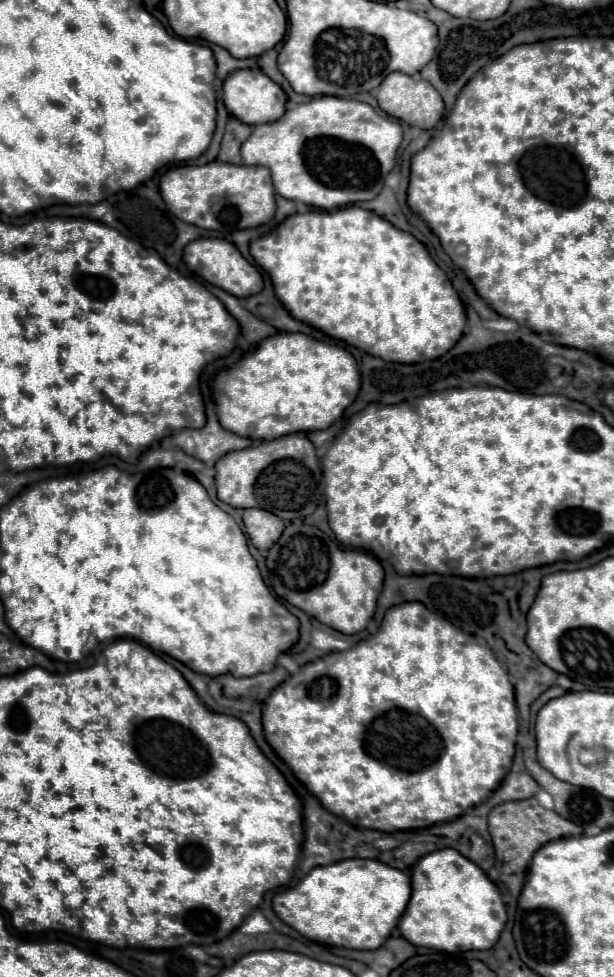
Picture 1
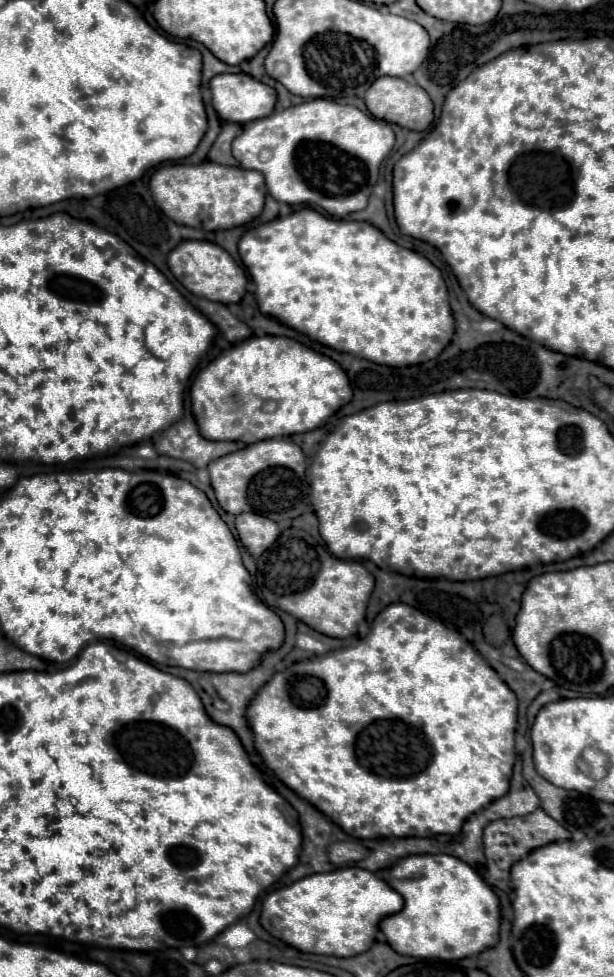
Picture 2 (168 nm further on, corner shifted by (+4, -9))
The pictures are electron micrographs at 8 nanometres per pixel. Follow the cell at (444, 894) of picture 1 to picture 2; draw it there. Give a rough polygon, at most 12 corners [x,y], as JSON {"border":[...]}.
{"border":[[452,855],[386,871],[404,897],[380,931],[456,961],[498,943],[492,887]]}

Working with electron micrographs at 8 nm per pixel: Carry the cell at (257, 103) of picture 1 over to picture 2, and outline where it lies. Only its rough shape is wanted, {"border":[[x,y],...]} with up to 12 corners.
{"border":[[246,73],[210,79],[222,121],[274,111],[276,91]]}

